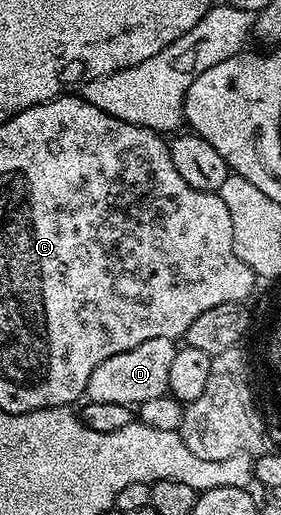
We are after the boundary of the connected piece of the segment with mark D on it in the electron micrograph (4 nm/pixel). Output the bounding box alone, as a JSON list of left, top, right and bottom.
[87,338,177,408]

